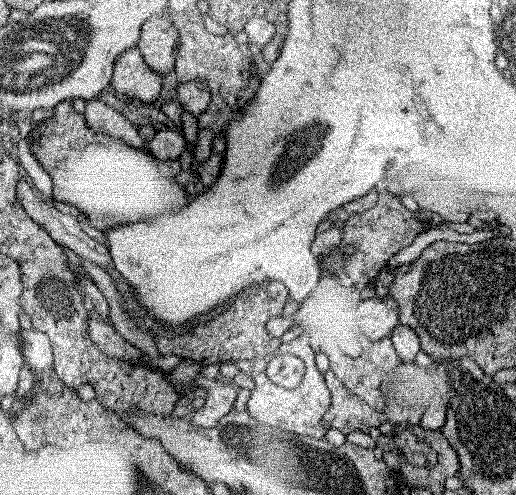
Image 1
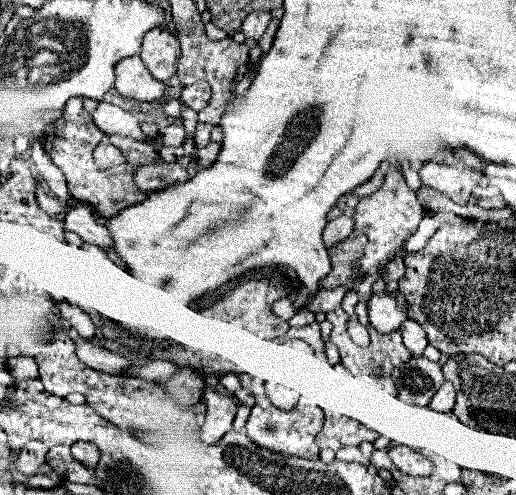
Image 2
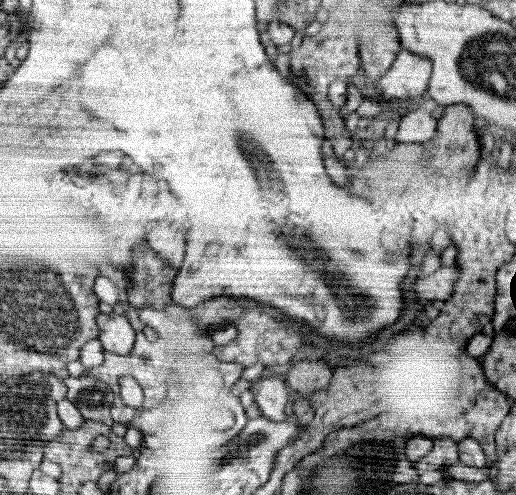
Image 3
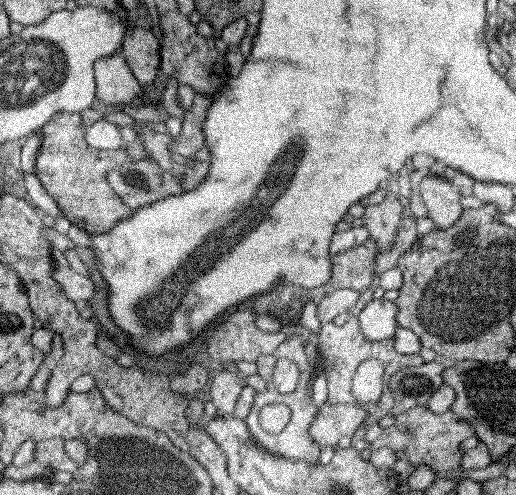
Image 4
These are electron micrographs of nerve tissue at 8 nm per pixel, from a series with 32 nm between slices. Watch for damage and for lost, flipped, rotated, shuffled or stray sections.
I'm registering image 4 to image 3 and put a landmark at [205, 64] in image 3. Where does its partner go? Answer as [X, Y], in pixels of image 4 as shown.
[321, 50]

